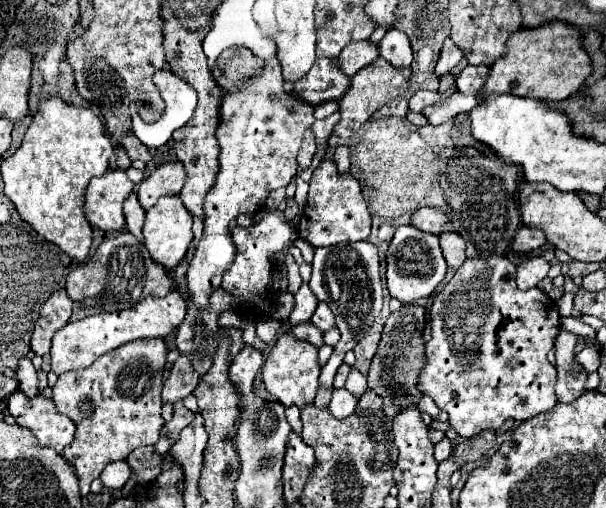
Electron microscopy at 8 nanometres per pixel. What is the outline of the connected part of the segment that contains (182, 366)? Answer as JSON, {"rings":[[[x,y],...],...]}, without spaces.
{"rings":[[[180,355],[170,371],[170,377],[164,381],[162,401],[176,403],[188,397],[196,385],[198,385],[198,377],[196,377],[196,371],[192,371],[192,363],[188,363],[186,355]]]}

